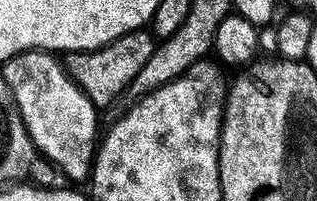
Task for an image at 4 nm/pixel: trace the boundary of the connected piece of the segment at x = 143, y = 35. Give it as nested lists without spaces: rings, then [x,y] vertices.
[[[152,31],[133,32],[130,36],[119,38],[114,44],[100,48],[97,52],[72,53],[67,60],[67,71],[69,77],[89,95],[93,105],[98,110],[105,110],[126,95],[132,82],[139,77],[139,72],[150,62],[158,45]]]

